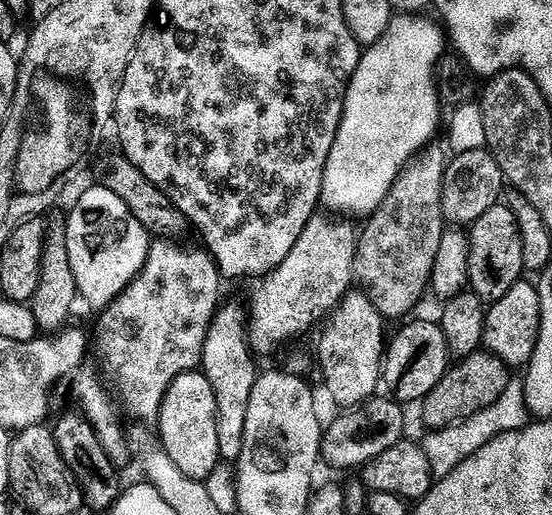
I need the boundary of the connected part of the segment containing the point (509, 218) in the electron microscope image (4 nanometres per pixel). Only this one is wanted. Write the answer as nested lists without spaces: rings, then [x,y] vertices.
[[[507,203],[496,204],[471,225],[471,256],[469,258],[469,281],[471,289],[485,302],[499,302],[513,286],[521,283],[525,275],[524,252],[526,236],[520,233],[518,212],[507,208]]]

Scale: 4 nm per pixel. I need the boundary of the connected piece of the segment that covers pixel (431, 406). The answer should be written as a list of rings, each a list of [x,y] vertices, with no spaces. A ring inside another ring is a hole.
[[[474,351],[456,363],[460,364],[453,363],[438,382],[438,386],[434,386],[432,393],[422,401],[424,420],[429,424],[429,429],[450,427],[470,418],[471,415],[485,410],[486,407],[498,401],[499,396],[507,388],[510,369],[490,351]]]

